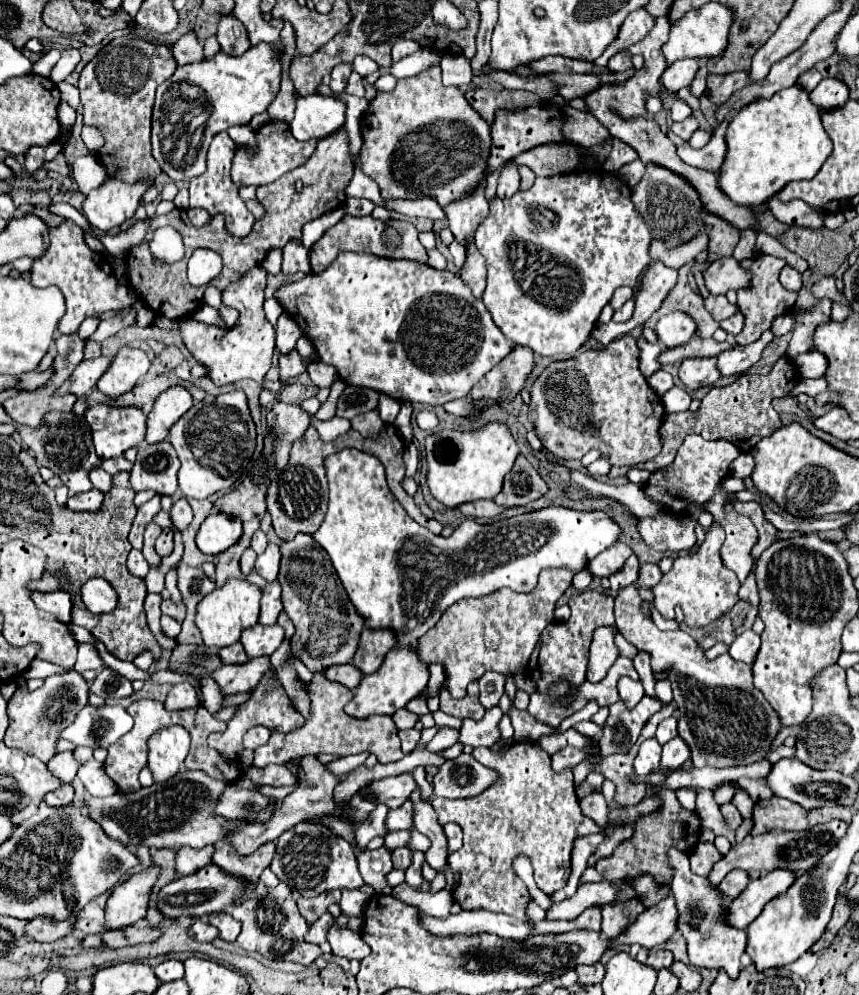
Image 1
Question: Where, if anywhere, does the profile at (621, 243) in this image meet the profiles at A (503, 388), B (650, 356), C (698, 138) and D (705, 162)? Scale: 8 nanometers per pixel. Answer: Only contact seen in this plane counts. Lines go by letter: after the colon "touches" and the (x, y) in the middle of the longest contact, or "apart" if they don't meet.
A: touches (527, 347)
B: apart
C: apart
D: apart

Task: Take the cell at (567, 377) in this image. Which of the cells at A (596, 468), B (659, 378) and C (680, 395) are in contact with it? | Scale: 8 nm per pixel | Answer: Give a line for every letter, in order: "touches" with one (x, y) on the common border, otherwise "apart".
A: touches (608, 459)
B: touches (653, 388)
C: touches (662, 405)

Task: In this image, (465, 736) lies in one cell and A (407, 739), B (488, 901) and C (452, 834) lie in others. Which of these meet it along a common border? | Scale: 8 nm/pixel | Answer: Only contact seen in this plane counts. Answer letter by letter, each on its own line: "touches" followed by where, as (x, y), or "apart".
A: apart
B: touches (482, 746)
C: apart

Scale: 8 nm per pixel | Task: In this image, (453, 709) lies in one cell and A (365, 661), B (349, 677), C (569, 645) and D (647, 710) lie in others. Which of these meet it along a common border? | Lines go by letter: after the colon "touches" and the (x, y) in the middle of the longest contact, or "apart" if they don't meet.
A: apart
B: apart
C: apart
D: apart

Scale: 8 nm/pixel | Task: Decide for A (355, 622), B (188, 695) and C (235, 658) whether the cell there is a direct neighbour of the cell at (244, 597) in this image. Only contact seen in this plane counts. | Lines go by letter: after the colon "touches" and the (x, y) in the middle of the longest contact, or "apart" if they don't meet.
A: apart
B: apart
C: touches (229, 645)

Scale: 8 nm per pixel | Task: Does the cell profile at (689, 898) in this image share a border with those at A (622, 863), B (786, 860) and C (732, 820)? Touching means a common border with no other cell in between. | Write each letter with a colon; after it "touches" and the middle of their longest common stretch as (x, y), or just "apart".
A: touches (677, 849)
B: touches (707, 884)
C: apart

